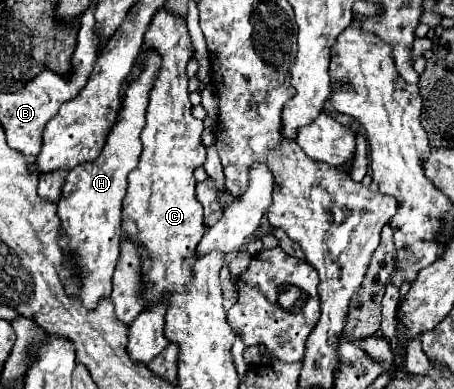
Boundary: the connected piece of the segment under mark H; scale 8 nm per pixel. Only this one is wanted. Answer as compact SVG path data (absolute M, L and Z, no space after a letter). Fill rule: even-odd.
M156 51L142 53L142 71L136 79L132 79L124 91L122 111L108 135L108 141L96 161L88 165L78 165L68 173L66 183L62 187L62 197L58 201L58 217L62 221L60 229L60 247L74 251L70 255L70 263L60 271L60 277L66 285L66 293L70 297L80 297L84 307L94 309L98 299L108 297L112 291L112 273L116 267L116 259L120 253L122 239L122 201L126 193L126 177L138 165L138 157L142 153L140 133L146 123L146 107L150 89L160 73L162 57ZM78 273L78 279L72 277Z

